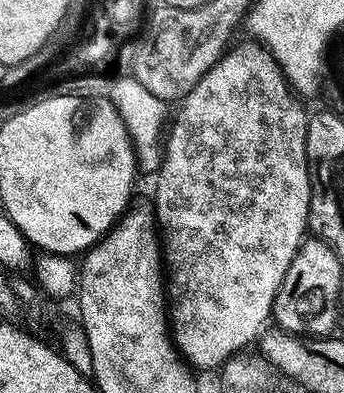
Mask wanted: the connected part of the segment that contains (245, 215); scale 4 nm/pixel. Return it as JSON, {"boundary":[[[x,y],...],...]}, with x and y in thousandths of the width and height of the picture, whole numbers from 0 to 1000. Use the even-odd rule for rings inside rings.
{"boundary":[[[747,107],[727,109],[730,112],[692,112],[686,117],[680,112],[622,170],[610,173],[590,188],[581,204],[570,209],[561,229],[526,257],[523,272],[529,272],[529,277],[520,280],[517,298],[512,298],[509,305],[503,298],[500,313],[491,318],[488,344],[477,356],[471,405],[453,427],[459,471],[448,478],[442,517],[448,537],[459,552],[459,575],[465,583],[471,636],[477,644],[477,682],[488,695],[491,837],[500,847],[506,883],[517,888],[520,898],[526,898],[535,908],[541,924],[564,941],[578,941],[576,936],[642,939],[660,916],[677,916],[683,906],[712,898],[718,893],[715,883],[721,883],[727,873],[735,878],[741,868],[753,863],[767,837],[776,832],[779,817],[788,812],[797,789],[802,738],[814,738],[814,718],[826,718],[826,697],[837,697],[837,677],[849,677],[849,656],[866,644],[866,628],[878,623],[881,611],[892,608],[895,601],[895,562],[901,557],[901,425],[895,422],[895,402],[890,399],[890,310],[895,303],[895,285],[887,285],[887,280],[878,277],[881,257],[869,252],[855,226],[846,224],[843,214],[831,206],[831,191],[823,188],[820,170],[797,155],[797,142],[773,125],[773,115],[753,112]]]}

